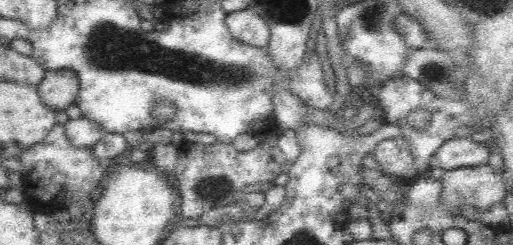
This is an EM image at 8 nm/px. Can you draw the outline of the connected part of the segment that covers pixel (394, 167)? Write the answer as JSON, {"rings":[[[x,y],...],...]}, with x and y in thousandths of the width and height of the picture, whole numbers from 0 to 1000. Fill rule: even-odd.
{"rings":[[[782,559],[745,576],[729,612],[729,649],[747,706],[760,722],[805,722],[817,698],[811,686],[795,584]]]}

